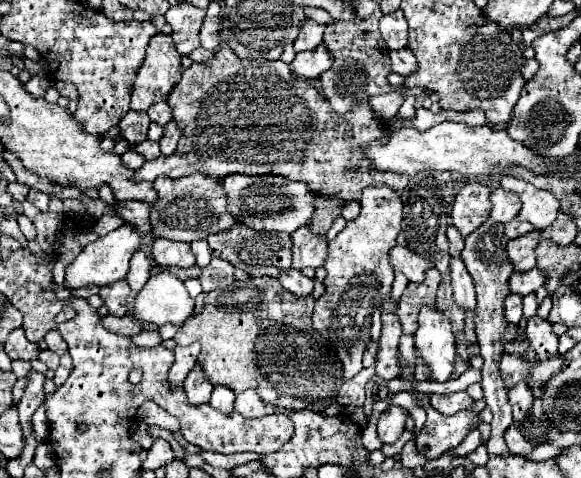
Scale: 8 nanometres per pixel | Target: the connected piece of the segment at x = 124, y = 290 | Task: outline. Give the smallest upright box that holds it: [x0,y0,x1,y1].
[100,279,130,315]

